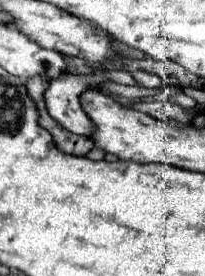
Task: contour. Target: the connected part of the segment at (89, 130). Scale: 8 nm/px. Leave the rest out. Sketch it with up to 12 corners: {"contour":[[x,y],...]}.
{"contour":[[125,70],[67,73],[45,91],[51,117],[71,133],[91,137],[93,121],[79,95],[107,81],[138,85]]}

